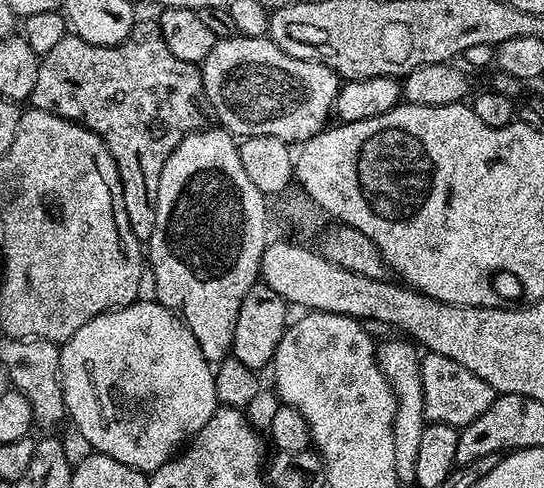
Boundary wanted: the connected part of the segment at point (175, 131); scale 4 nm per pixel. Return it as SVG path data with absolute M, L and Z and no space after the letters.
M155 21L136 22L129 37L112 47L89 45L74 33L61 37L61 41L57 41L57 45L39 60L37 85L33 85L29 103L34 110L60 115L62 119L91 128L93 133L103 138L103 144L109 149L123 182L129 229L133 229L140 241L151 239L157 225L157 185L161 185L161 169L165 169L165 161L169 161L173 149L177 149L186 135L204 130L210 124L207 122L212 122L213 119L207 96L203 93L200 64L173 57L169 45L165 45L165 37L161 37L159 24Z

